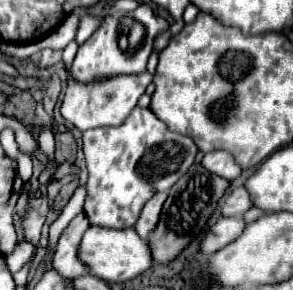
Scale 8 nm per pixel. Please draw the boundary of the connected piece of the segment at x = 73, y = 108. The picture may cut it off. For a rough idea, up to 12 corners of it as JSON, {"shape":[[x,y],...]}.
{"shape":[[150,73],[68,79],[62,117],[80,131],[120,125]]}

